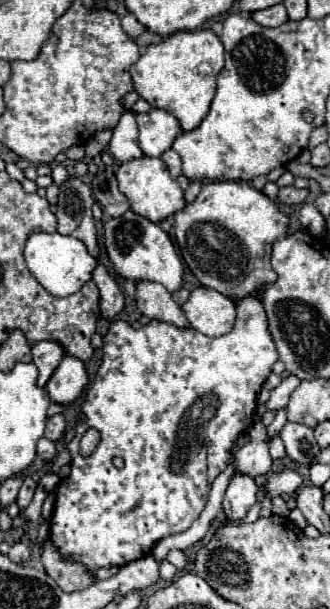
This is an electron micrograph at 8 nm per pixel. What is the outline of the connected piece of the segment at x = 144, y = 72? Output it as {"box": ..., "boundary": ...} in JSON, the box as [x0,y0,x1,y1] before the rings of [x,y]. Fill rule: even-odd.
{"box":[129,29,223,131],"boundary":[[[211,29],[177,31],[161,43],[151,43],[129,73],[135,91],[151,105],[173,113],[183,131],[195,129],[209,111],[215,97],[215,81],[223,69],[223,43]]]}

